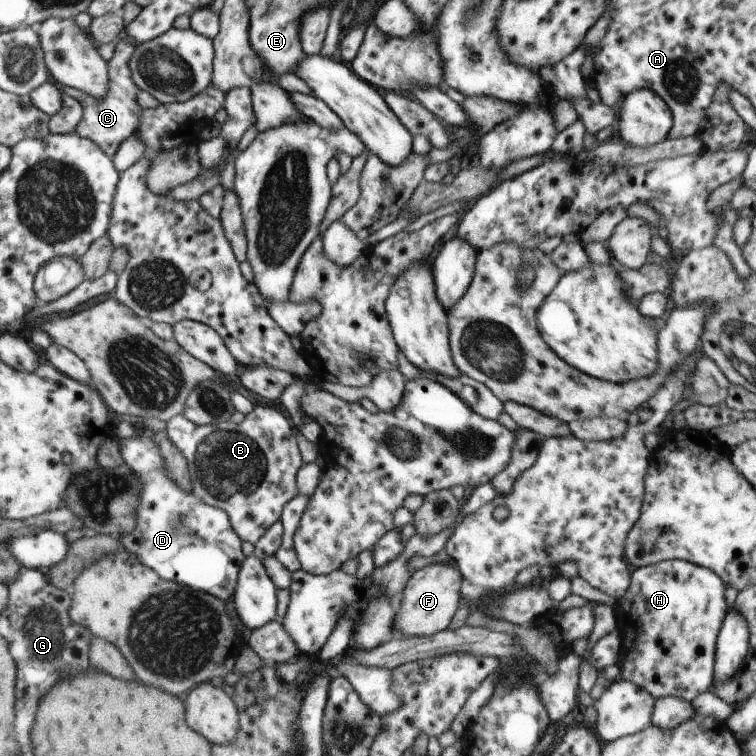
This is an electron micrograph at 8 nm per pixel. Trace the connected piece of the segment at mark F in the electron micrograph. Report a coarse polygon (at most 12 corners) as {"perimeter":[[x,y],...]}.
{"perimeter":[[460,569],[414,571],[394,636],[446,630],[462,604]]}

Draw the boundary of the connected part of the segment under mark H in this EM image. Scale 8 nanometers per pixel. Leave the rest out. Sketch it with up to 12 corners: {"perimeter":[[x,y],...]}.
{"perimeter":[[632,569],[620,678],[692,702],[729,609],[712,570]]}

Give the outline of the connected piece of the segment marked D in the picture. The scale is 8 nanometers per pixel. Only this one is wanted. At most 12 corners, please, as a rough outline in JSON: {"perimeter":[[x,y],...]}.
{"perimeter":[[121,439],[142,484],[119,538],[164,580],[228,604],[245,559],[228,514]]}

